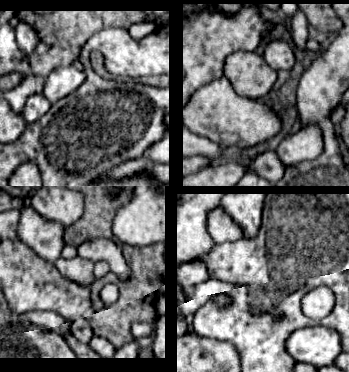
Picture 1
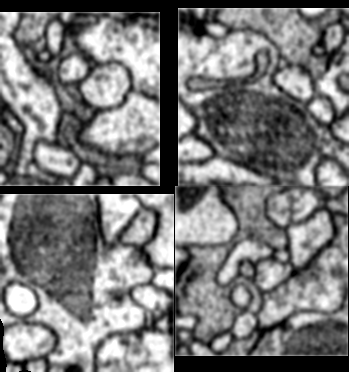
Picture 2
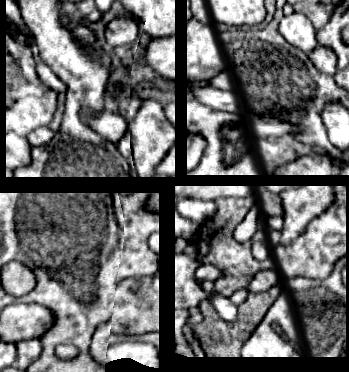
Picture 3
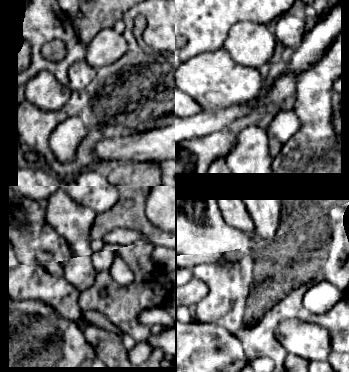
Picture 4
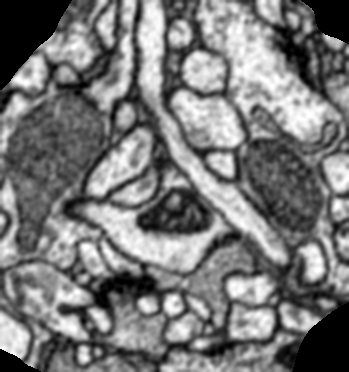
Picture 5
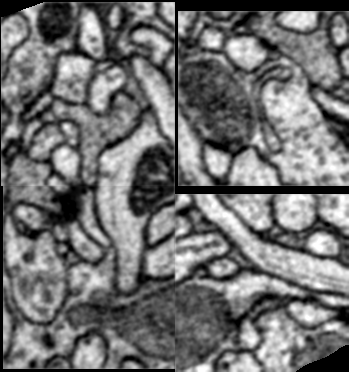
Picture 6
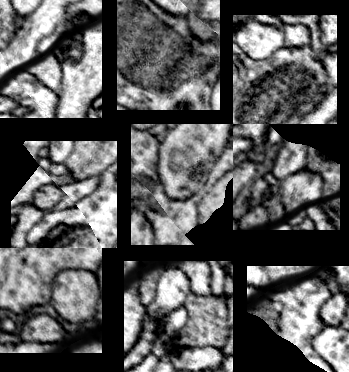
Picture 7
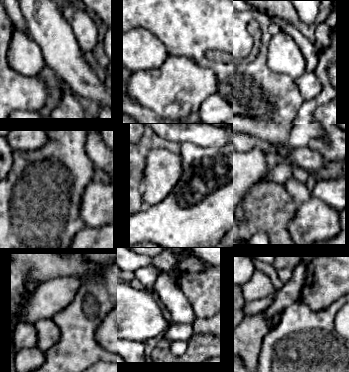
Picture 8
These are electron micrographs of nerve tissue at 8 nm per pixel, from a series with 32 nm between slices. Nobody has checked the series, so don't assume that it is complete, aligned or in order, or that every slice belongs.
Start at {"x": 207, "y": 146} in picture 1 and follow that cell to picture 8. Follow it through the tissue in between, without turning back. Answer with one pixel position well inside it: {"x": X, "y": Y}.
{"x": 215, "y": 111}

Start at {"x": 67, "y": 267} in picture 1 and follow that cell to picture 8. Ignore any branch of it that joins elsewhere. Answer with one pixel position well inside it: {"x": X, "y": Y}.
{"x": 260, "y": 286}

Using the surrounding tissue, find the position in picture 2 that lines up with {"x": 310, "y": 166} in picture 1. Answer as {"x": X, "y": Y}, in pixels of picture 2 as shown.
{"x": 43, "y": 177}

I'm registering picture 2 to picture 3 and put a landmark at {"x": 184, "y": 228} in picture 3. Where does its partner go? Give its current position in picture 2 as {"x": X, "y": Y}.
{"x": 160, "y": 302}

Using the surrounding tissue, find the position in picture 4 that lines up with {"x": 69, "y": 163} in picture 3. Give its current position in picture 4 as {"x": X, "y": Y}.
{"x": 329, "y": 164}

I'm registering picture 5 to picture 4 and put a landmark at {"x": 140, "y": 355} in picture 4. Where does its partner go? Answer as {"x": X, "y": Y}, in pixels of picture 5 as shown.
{"x": 82, "y": 355}

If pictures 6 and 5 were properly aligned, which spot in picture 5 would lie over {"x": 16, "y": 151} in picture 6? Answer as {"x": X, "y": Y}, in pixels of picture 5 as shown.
{"x": 166, "y": 353}

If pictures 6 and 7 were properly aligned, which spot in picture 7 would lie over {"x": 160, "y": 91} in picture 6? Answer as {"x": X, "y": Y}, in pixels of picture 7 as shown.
{"x": 329, "y": 106}

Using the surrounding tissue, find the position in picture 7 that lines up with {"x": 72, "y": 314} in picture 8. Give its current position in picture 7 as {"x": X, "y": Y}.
{"x": 162, "y": 225}

